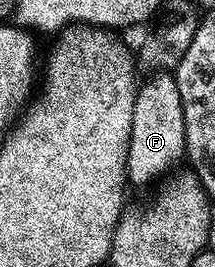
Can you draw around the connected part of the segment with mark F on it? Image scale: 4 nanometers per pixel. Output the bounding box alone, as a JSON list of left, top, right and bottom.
[126,72,186,187]

